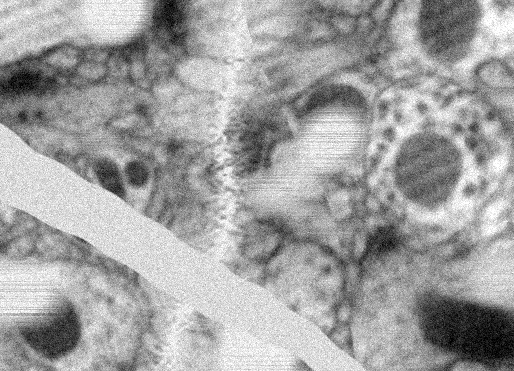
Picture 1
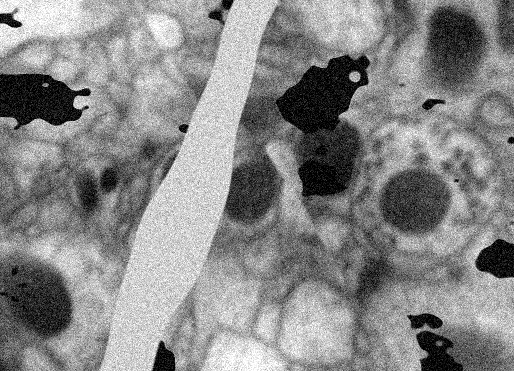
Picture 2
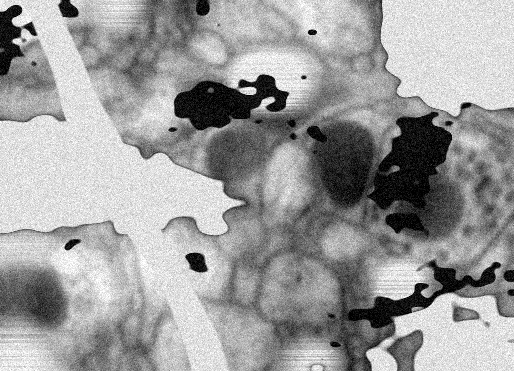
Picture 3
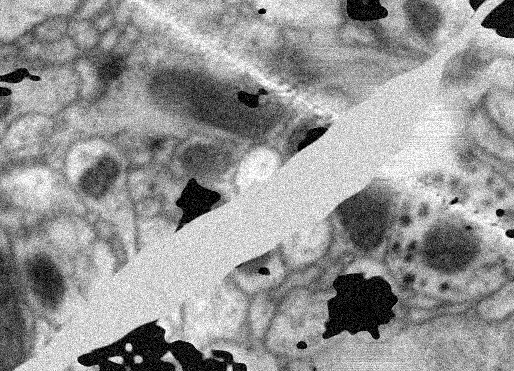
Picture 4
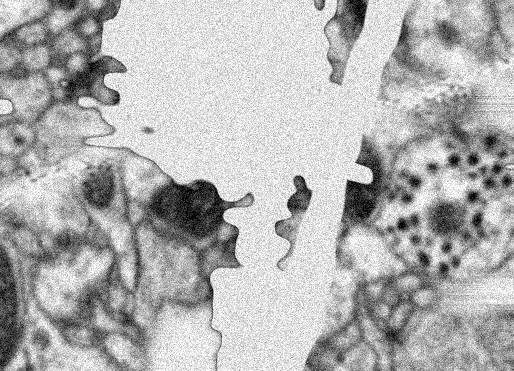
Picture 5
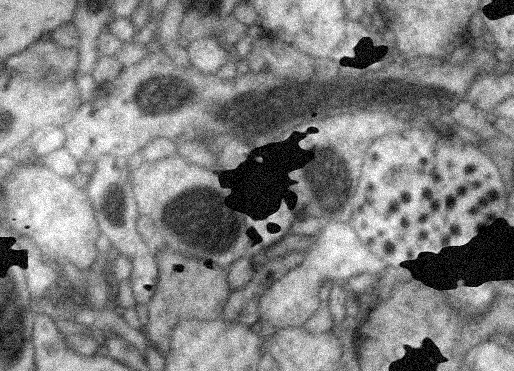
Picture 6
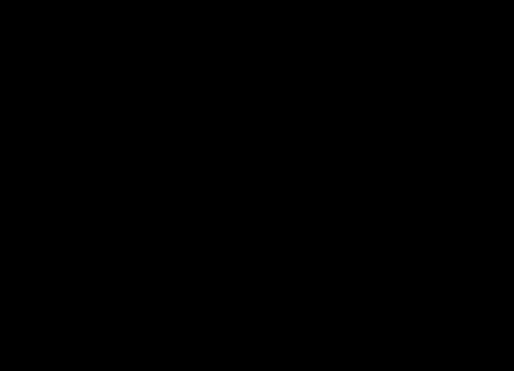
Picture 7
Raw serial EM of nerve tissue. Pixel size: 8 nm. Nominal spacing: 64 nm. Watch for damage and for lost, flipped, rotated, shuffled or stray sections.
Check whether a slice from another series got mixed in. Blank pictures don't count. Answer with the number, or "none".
none

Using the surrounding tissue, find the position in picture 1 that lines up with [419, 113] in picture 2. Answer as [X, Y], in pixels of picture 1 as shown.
[419, 76]

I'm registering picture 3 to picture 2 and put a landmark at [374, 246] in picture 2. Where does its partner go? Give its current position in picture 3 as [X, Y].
[389, 254]

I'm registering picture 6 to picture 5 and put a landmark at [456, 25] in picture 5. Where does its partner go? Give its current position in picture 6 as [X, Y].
[441, 13]

